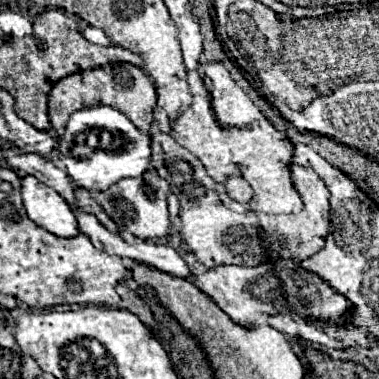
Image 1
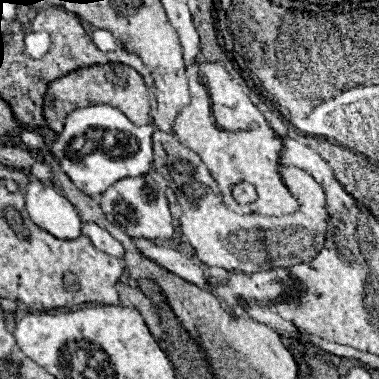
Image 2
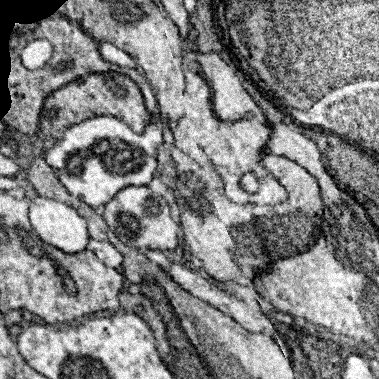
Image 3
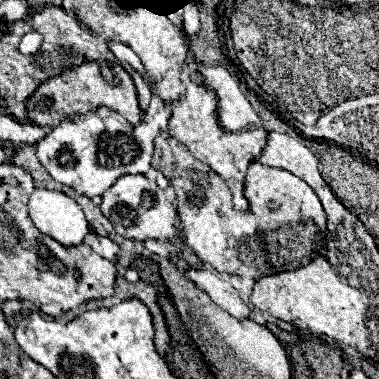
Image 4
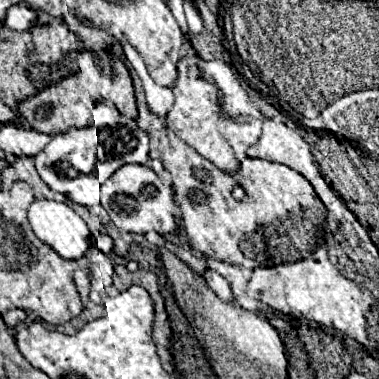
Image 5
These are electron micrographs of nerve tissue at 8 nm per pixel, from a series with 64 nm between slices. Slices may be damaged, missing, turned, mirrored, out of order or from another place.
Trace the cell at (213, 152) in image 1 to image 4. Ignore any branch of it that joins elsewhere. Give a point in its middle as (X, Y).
(195, 122)

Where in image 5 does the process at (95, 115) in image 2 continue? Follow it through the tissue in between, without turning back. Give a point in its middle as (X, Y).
(89, 165)

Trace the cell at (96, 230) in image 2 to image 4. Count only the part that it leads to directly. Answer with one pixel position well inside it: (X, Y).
(105, 247)

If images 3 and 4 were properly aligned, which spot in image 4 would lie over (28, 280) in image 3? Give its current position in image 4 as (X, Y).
(25, 270)

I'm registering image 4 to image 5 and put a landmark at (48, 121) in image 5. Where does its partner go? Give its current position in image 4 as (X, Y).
(47, 112)

